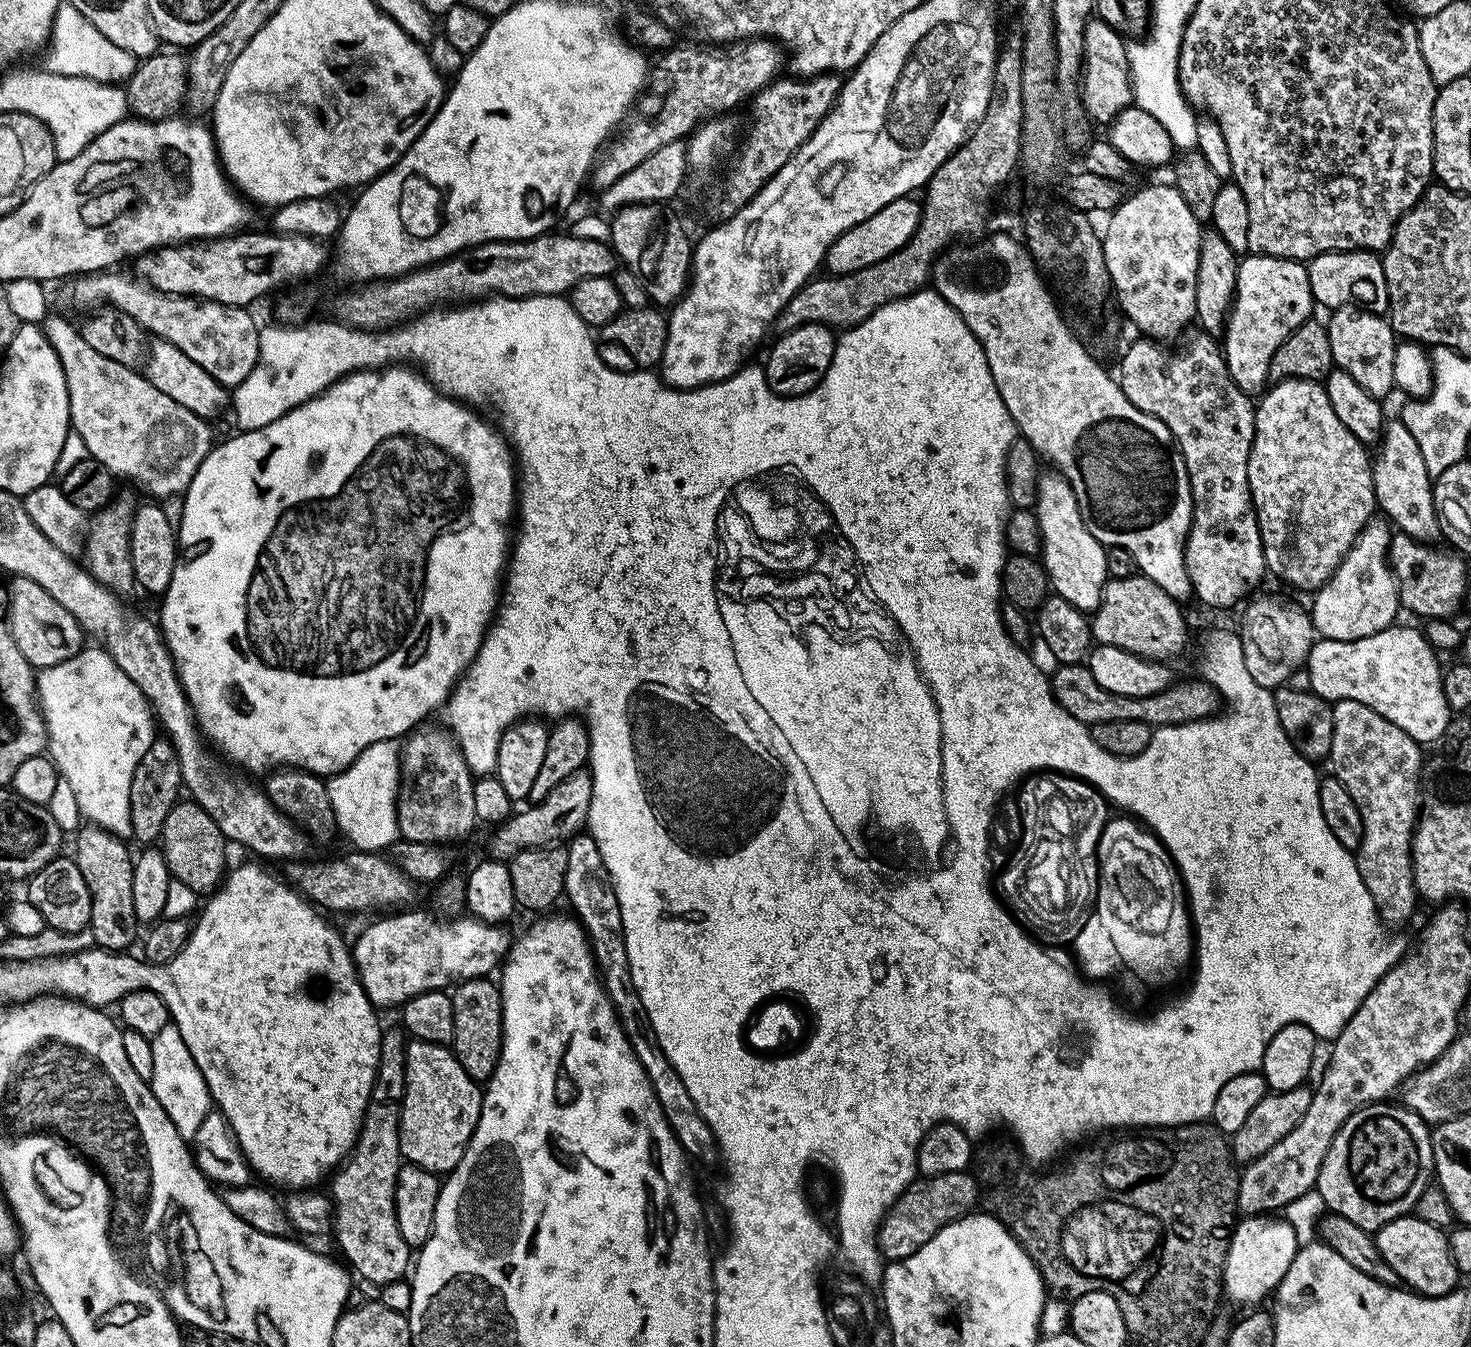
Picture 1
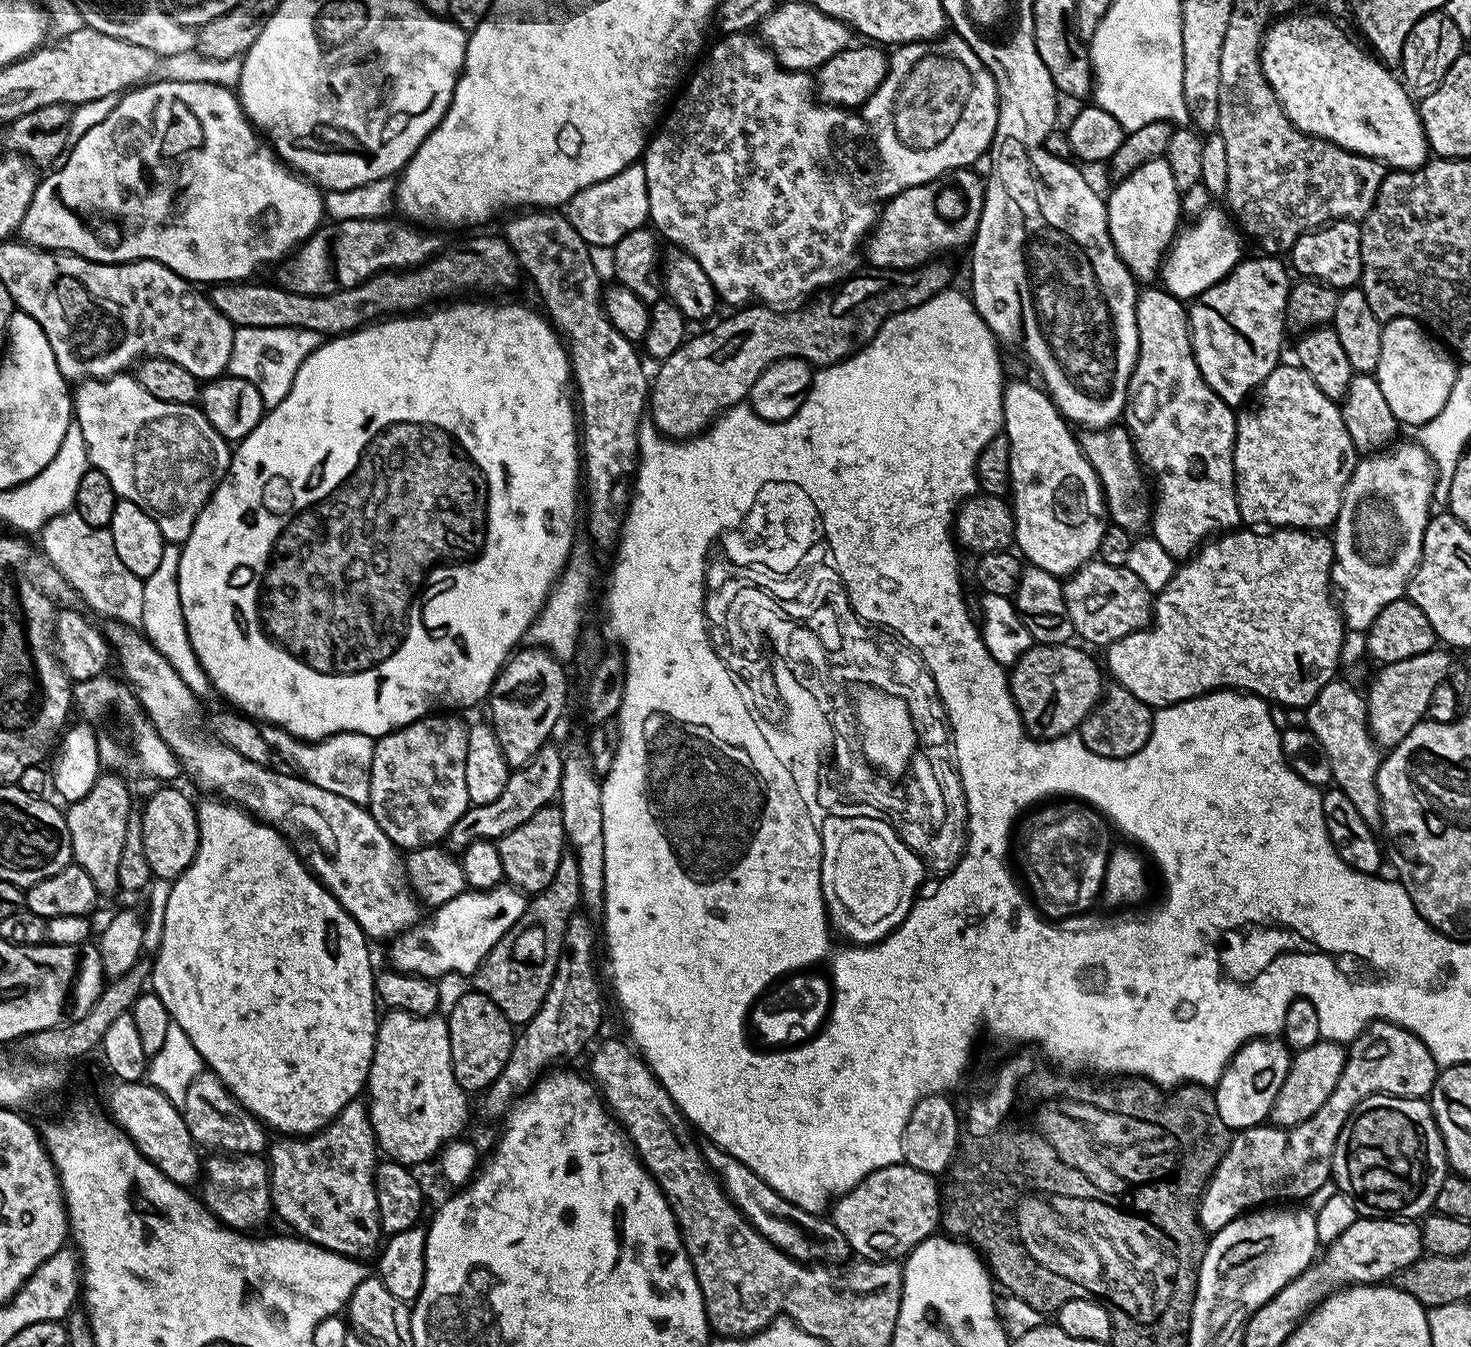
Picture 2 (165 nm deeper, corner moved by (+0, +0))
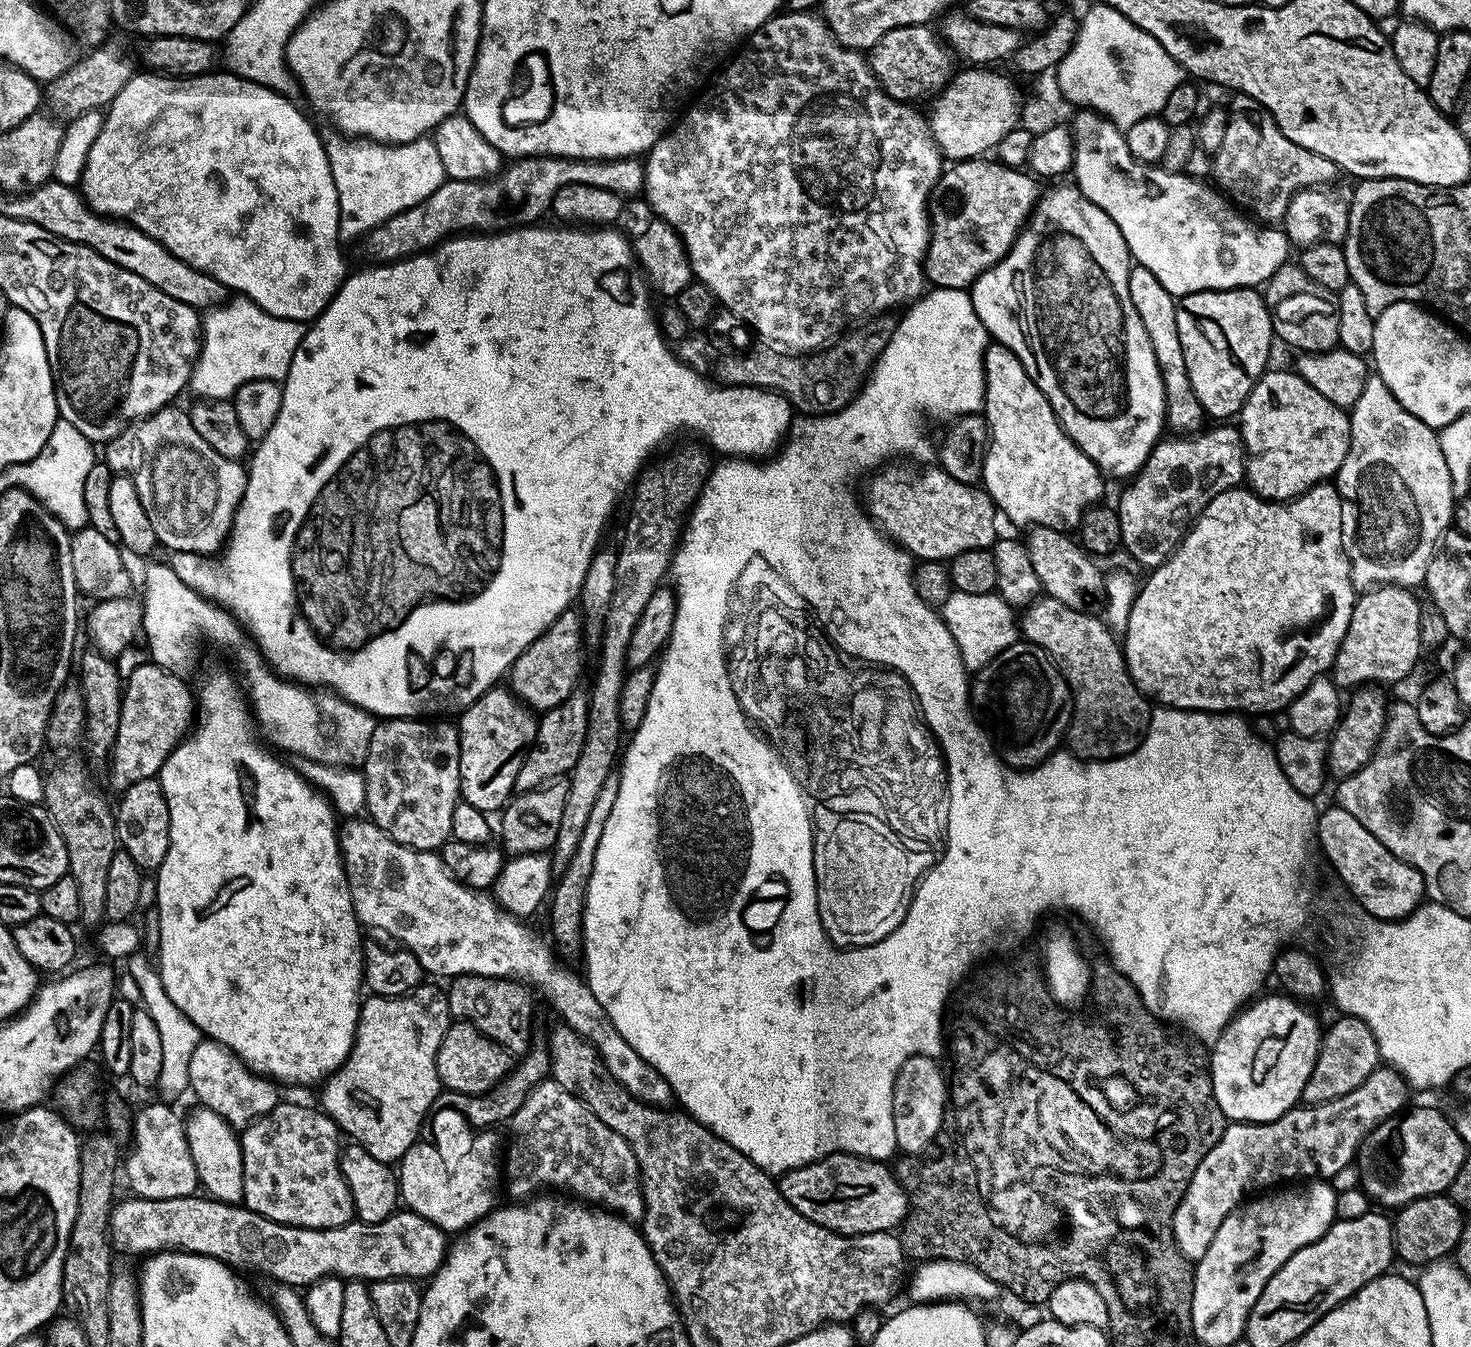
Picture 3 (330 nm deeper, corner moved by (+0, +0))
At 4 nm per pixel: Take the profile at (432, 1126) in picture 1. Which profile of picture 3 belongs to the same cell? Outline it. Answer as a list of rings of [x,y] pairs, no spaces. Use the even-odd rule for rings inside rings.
[[[431,982],[420,984],[405,996],[369,995],[360,1005],[354,1046],[346,1062],[342,1062],[340,1069],[323,1081],[319,1089],[318,1104],[323,1112],[340,1127],[345,1137],[352,1136],[348,1138],[362,1145],[383,1164],[400,1161],[406,1150],[421,1139],[420,1127],[424,1119],[429,1119],[434,1100],[442,1091],[436,1059],[438,1046],[442,1046],[442,1038],[452,1019],[447,991],[443,987],[435,988]]]

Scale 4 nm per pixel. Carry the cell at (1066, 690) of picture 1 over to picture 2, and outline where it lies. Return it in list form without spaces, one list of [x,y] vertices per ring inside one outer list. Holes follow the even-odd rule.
[[[1075,643],[1037,644],[1026,650],[1016,664],[1011,665],[1008,686],[1024,724],[1024,731],[1034,740],[1053,740],[1059,736],[1067,736],[1079,729],[1083,720],[1096,709],[1096,703],[1106,691],[1105,673],[1096,665],[1096,660],[1083,647],[1075,648]]]

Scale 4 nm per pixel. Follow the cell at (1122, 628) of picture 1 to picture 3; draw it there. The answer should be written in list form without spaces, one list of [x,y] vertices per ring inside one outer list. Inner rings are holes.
[[[1041,524],[1027,529],[1026,543],[1030,554],[1030,563],[1038,574],[1043,595],[1053,596],[1071,608],[1081,610],[1089,607],[1088,603],[1104,591],[1105,573],[1100,573],[1100,568],[1095,559],[1089,556],[1071,535],[1065,534],[1059,528],[1047,528]]]

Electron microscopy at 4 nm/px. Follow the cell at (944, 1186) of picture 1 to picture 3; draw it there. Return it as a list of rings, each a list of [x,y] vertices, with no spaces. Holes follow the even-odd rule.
[[[831,1152],[821,1160],[810,1162],[801,1168],[791,1168],[779,1177],[778,1187],[782,1198],[798,1210],[810,1222],[820,1224],[831,1232],[843,1236],[861,1236],[875,1232],[892,1232],[899,1229],[908,1213],[908,1196],[900,1184],[897,1173],[888,1169],[887,1163],[868,1160],[865,1156],[851,1156],[849,1152]]]

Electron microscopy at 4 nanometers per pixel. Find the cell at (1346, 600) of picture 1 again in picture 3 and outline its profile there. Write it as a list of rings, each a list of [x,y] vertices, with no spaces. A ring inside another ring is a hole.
[[[1375,374],[1369,375],[1366,386],[1362,386],[1362,398],[1358,398],[1356,405],[1350,409],[1350,419],[1352,422],[1350,446],[1342,466],[1336,472],[1334,483],[1342,498],[1342,542],[1344,543],[1344,552],[1348,555],[1350,562],[1352,585],[1360,594],[1382,584],[1397,584],[1400,588],[1415,589],[1417,586],[1423,585],[1432,556],[1436,552],[1444,533],[1449,531],[1454,520],[1454,499],[1450,470],[1447,469],[1446,458],[1442,454],[1437,429],[1426,426],[1426,422],[1414,418],[1414,414],[1410,414],[1404,409],[1402,402],[1398,402],[1398,398],[1394,398],[1394,394],[1390,394],[1386,382],[1382,382],[1382,378]]]

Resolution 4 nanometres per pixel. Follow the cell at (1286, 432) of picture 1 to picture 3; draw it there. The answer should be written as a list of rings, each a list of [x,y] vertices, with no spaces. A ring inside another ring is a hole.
[[[1265,371],[1250,390],[1238,413],[1238,427],[1240,437],[1244,439],[1244,474],[1247,487],[1263,500],[1283,502],[1293,500],[1315,484],[1323,484],[1335,477],[1348,453],[1352,422],[1345,409],[1334,406],[1330,398],[1322,398],[1322,394],[1318,394],[1318,390],[1314,390],[1314,386],[1296,375],[1295,371],[1272,371]]]

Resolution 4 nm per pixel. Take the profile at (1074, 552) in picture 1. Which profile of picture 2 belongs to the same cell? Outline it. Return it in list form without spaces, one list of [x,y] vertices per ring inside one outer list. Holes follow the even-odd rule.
[[[1016,380],[1004,390],[1003,435],[1010,438],[1010,503],[1016,519],[1015,547],[1019,555],[1033,568],[1067,578],[1080,571],[1100,551],[1106,527],[1106,505],[1100,480],[1084,457],[1077,433],[1072,433],[1069,421],[1056,408],[1043,387],[1035,388],[1024,380]]]

